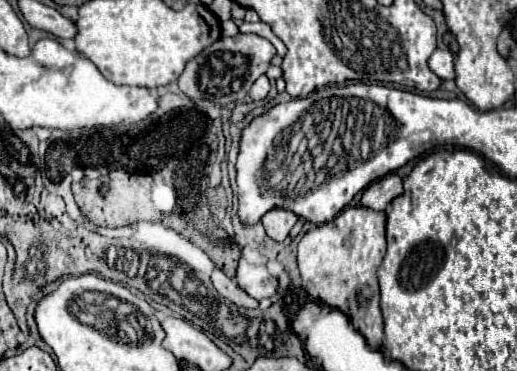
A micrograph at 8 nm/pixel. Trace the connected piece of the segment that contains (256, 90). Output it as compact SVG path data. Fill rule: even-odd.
M261 75L261 77L259 77L259 79L257 79L253 85L251 85L249 95L251 95L251 99L253 99L253 101L261 101L261 99L265 99L265 97L267 97L269 89L271 89L269 79L267 79L265 75Z

